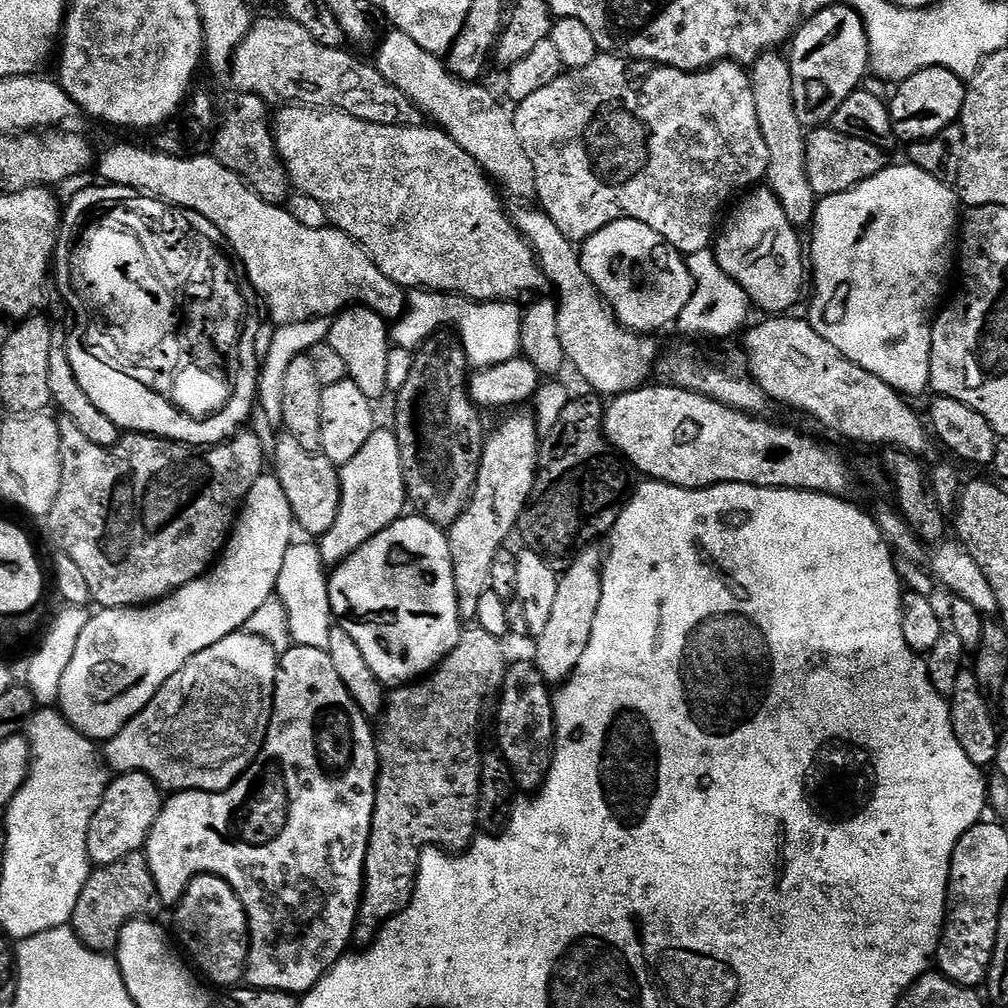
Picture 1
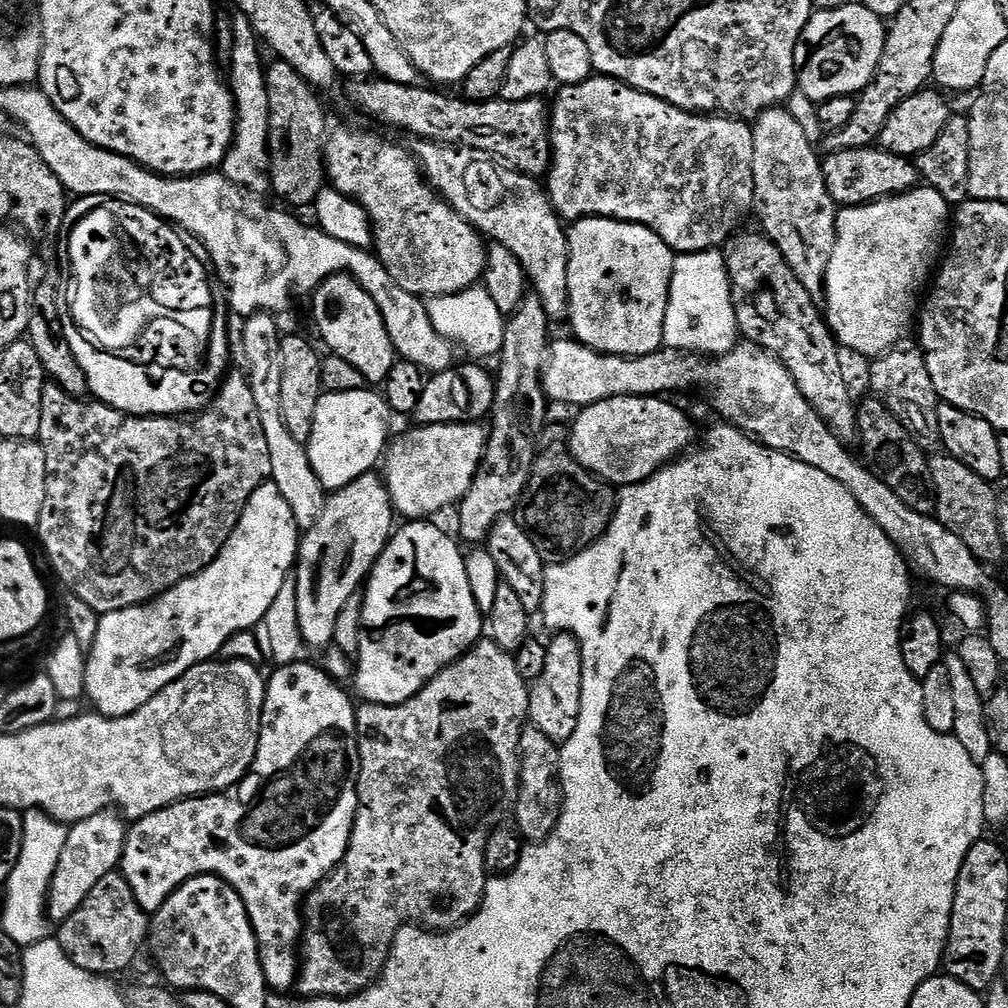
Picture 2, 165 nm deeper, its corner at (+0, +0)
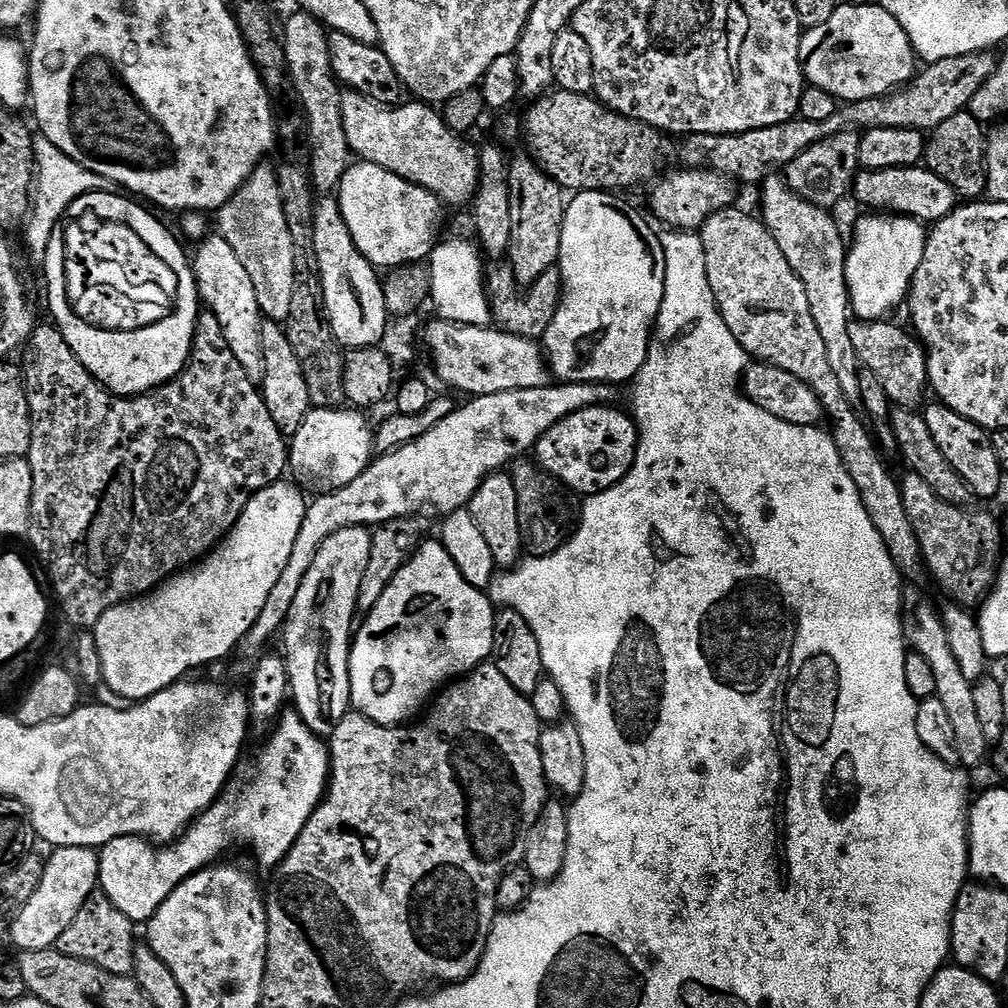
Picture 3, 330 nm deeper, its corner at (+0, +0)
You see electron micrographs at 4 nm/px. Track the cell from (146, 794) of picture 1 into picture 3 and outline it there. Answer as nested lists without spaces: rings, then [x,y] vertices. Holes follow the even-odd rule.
[[[66,846],[55,849],[51,854],[52,857],[47,857],[38,890],[34,890],[30,902],[22,906],[12,921],[10,937],[20,952],[37,952],[56,945],[58,938],[62,938],[66,931],[66,926],[74,922],[74,917],[78,915],[78,910],[82,910],[86,898],[97,891],[100,883],[100,853],[97,849]]]

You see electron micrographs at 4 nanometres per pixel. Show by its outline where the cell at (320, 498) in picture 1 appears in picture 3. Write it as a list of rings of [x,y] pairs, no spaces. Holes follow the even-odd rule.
[[[219,234],[209,235],[195,245],[196,257],[190,260],[190,272],[196,281],[200,299],[207,311],[213,312],[222,326],[222,334],[226,334],[226,342],[230,342],[230,350],[234,350],[234,358],[242,362],[242,370],[248,377],[260,382],[264,376],[262,338],[260,327],[262,309],[260,299],[254,290],[254,282],[250,282],[250,274],[246,274],[246,266],[238,259],[238,254],[230,250],[230,242],[226,242]]]

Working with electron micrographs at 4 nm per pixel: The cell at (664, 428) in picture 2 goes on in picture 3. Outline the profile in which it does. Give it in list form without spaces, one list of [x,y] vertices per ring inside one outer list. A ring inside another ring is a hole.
[[[616,406],[583,408],[540,436],[534,449],[534,460],[543,471],[567,485],[577,497],[587,498],[626,478],[634,466],[639,441],[636,422],[627,411],[619,412]]]

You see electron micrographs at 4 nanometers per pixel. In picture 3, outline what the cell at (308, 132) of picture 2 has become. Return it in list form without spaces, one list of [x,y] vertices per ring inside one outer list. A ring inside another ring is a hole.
[[[296,10],[294,12],[293,16],[285,24],[283,21],[282,24],[282,39],[286,50],[288,77],[292,79],[292,87],[299,107],[303,108],[304,115],[308,118],[308,134],[312,146],[312,171],[310,173],[312,187],[317,193],[332,194],[339,189],[346,170],[354,160],[350,146],[346,142],[346,130],[342,126],[342,88],[330,66],[328,32],[325,26],[305,11]]]

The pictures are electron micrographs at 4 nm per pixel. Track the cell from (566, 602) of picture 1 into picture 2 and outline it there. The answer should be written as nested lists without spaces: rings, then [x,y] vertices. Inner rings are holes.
[[[558,632],[547,641],[546,670],[531,681],[528,693],[528,720],[531,727],[542,730],[557,746],[563,746],[574,734],[578,726],[578,714],[582,714],[582,646],[571,632]]]

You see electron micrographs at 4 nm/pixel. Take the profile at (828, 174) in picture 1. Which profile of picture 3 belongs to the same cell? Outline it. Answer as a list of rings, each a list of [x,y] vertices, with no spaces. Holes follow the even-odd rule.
[[[926,166],[911,168],[887,168],[886,170],[870,170],[865,168],[856,174],[856,181],[852,183],[851,195],[864,210],[885,210],[898,216],[911,216],[912,219],[931,226],[937,220],[946,218],[958,207],[958,197],[954,186],[938,178]]]

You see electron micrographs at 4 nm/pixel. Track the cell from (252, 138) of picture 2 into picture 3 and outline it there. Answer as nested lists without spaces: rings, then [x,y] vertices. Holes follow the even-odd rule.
[[[261,163],[246,178],[244,185],[218,210],[220,216],[220,228],[218,234],[226,242],[230,242],[230,250],[238,254],[242,266],[246,266],[246,274],[250,274],[250,282],[254,282],[254,290],[260,299],[261,309],[268,307],[287,310],[290,306],[290,294],[294,294],[294,242],[290,242],[290,229],[286,226],[286,214],[282,214],[282,194],[278,194],[278,178],[276,168]]]

